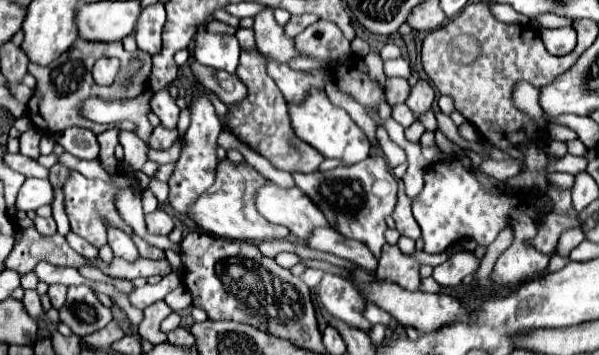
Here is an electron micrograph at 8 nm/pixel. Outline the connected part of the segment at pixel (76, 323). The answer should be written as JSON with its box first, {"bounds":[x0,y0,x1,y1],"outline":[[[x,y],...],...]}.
{"bounds":[60,286,112,338],"outline":[[[70,286],[66,304],[60,308],[60,320],[82,338],[104,328],[112,320],[112,310],[106,308],[88,286]]]}

